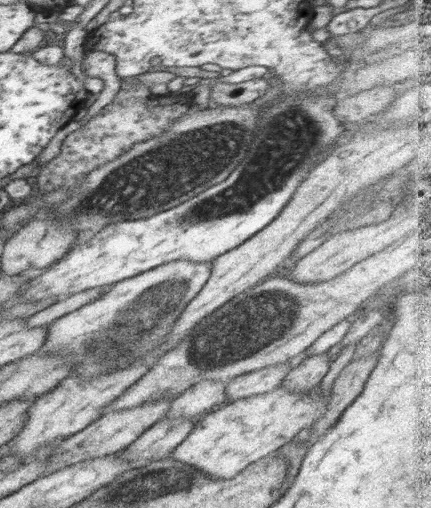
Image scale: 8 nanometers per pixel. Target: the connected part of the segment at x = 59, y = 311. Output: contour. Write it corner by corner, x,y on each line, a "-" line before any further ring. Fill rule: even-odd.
104,286
83,291
75,295
71,295
64,300
52,304
51,306
39,311
34,316
29,316
26,319
27,327
41,327
42,325
50,325
56,319
70,314
76,309
82,308
89,302
97,299
101,294
105,293
111,286

